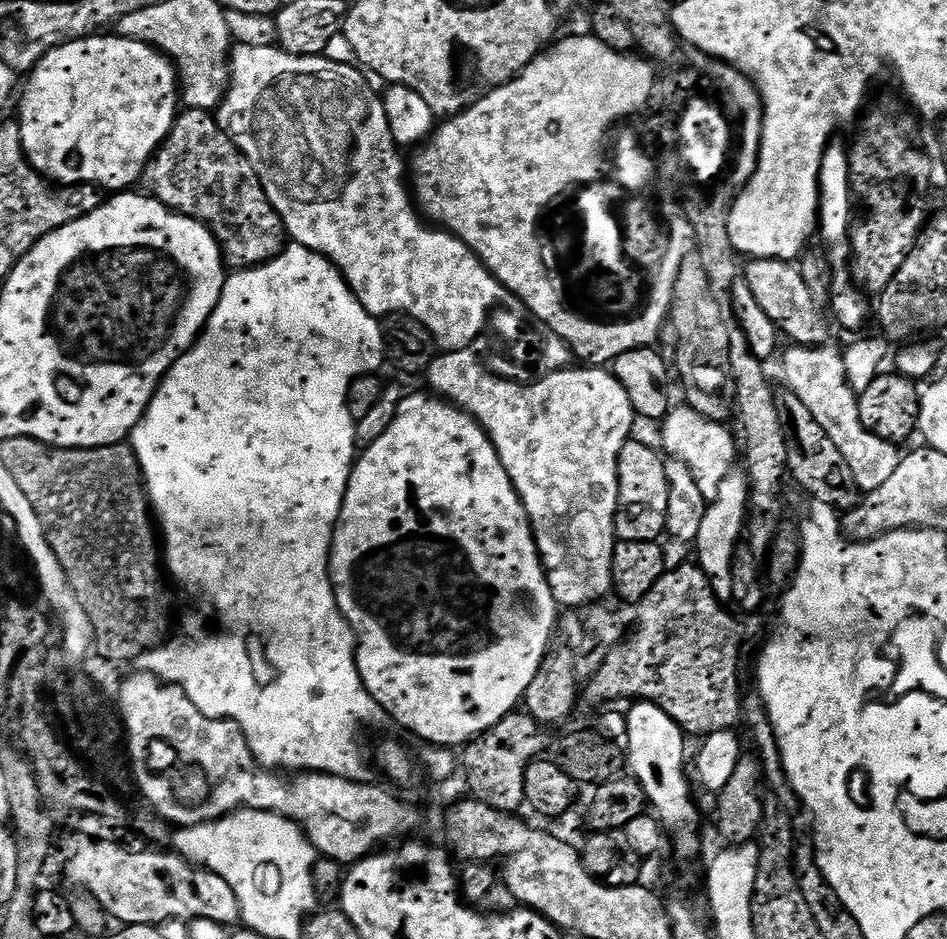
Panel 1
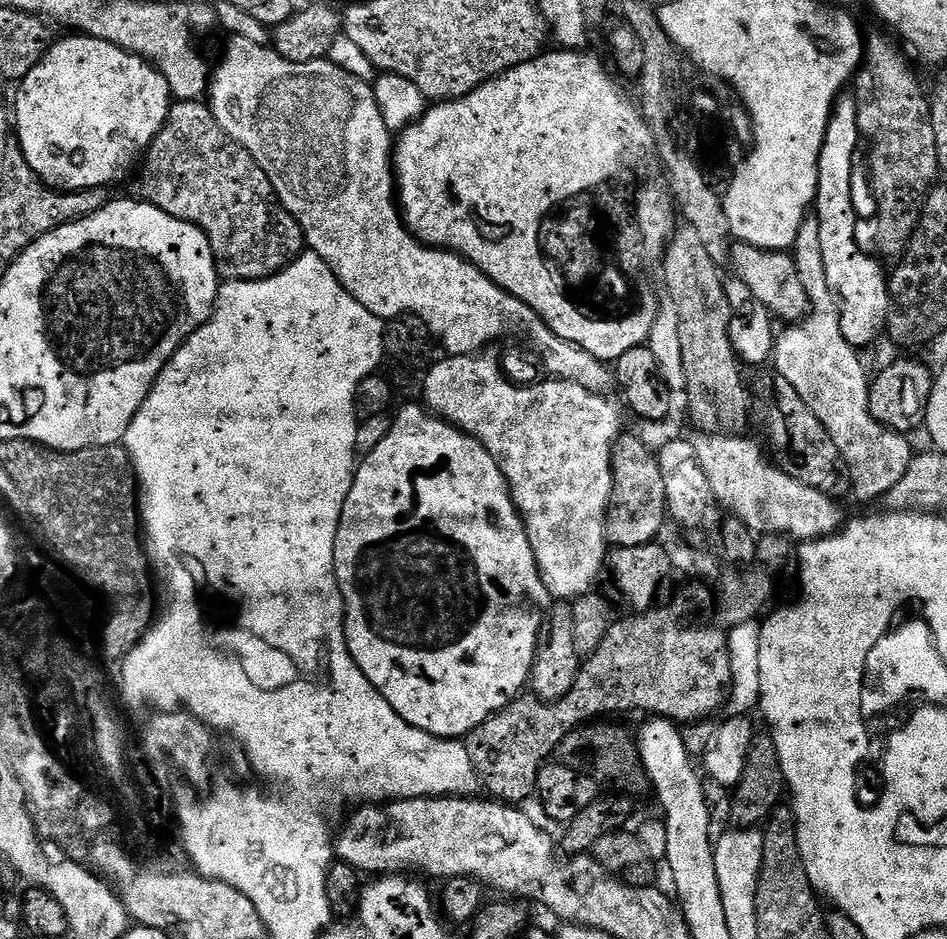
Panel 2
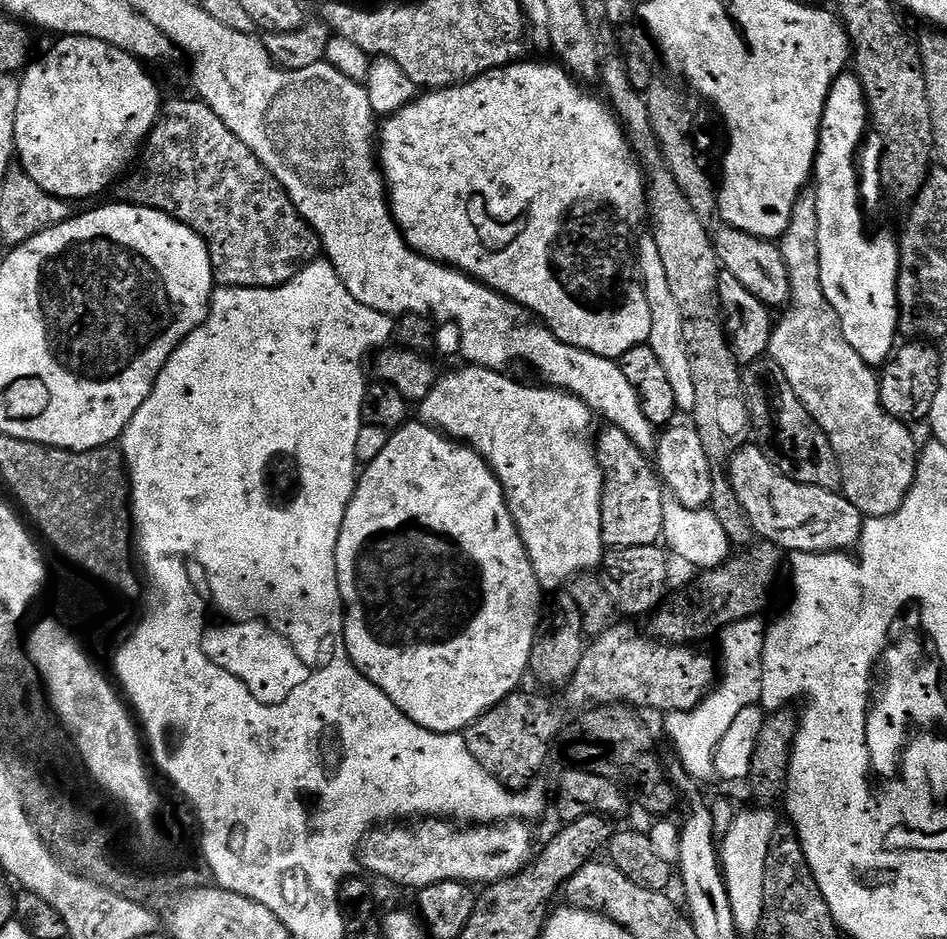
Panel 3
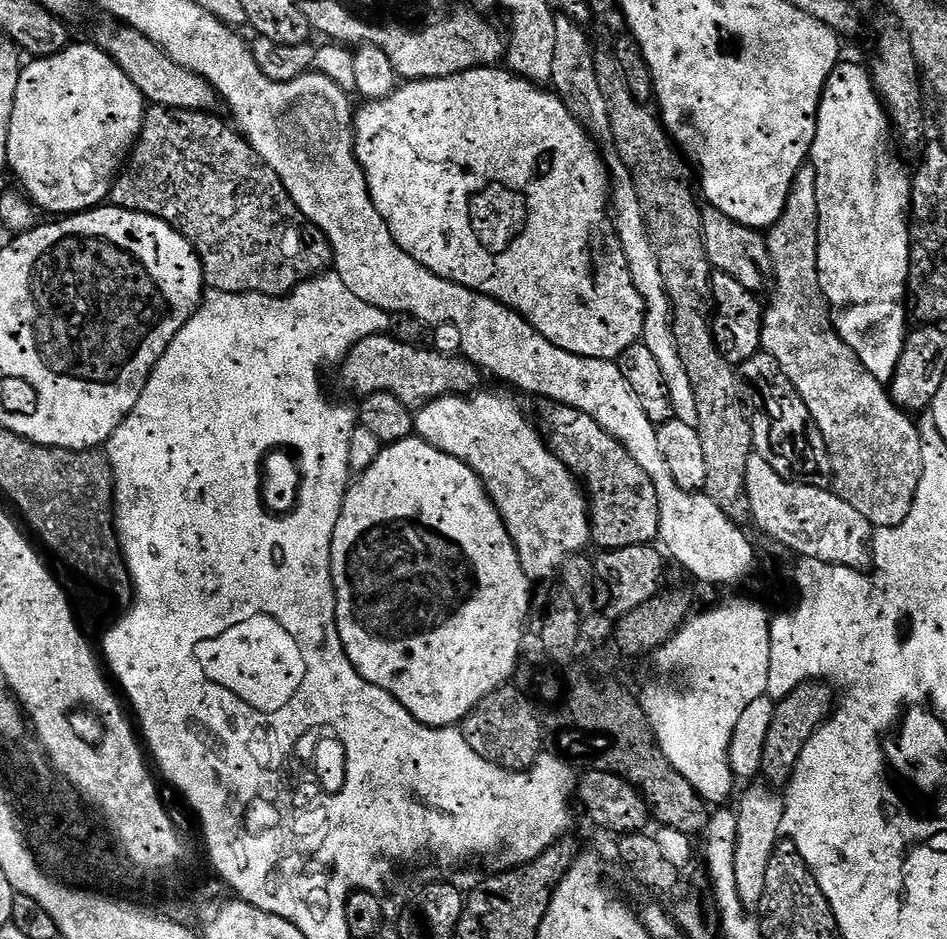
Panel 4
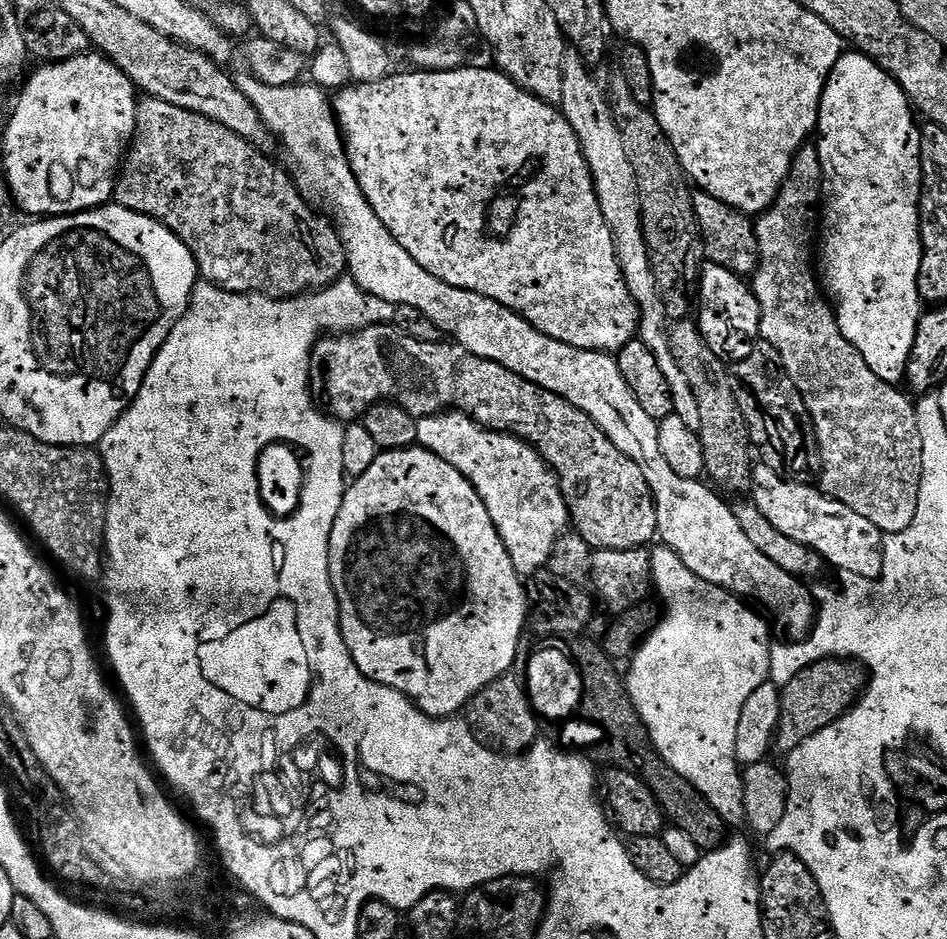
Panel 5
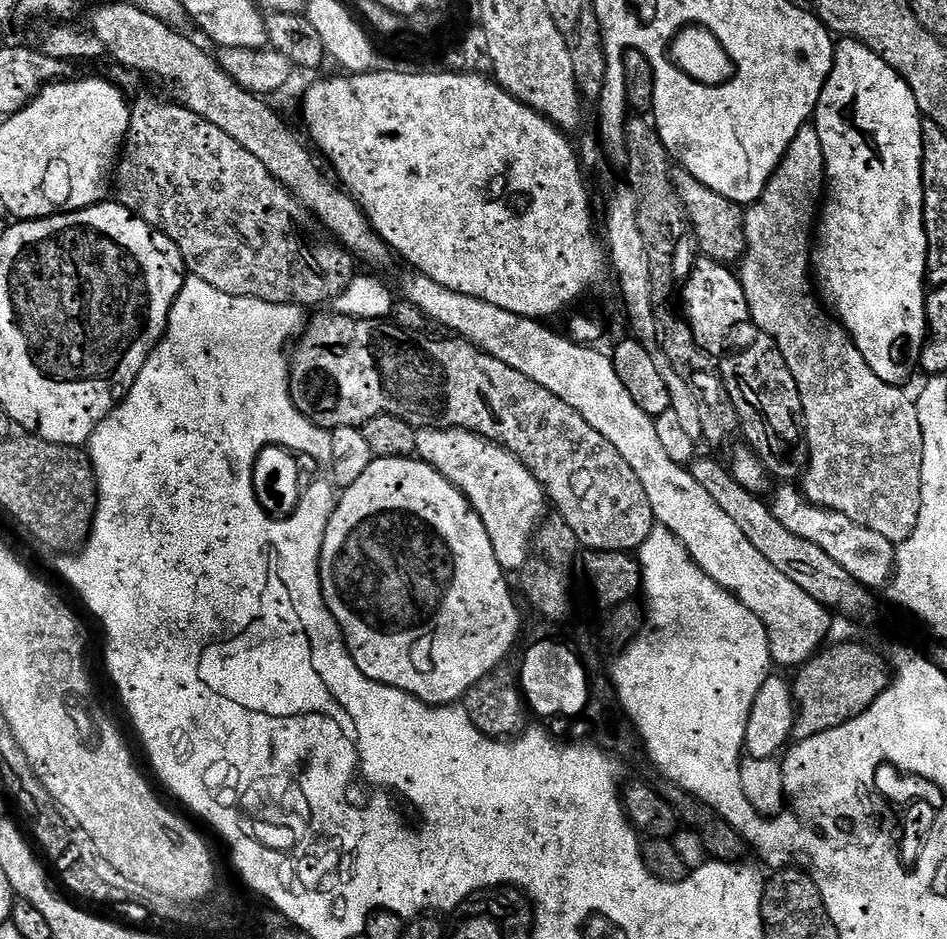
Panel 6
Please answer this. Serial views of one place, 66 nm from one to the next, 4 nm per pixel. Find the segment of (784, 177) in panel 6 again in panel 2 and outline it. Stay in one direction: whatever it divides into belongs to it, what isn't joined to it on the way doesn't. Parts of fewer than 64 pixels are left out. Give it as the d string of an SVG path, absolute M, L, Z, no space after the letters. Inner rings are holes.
M814 214L805 216L790 255L796 263L798 279L806 290L809 309L803 320L785 327L788 329L777 335L774 345L775 371L786 378L794 390L798 390L802 402L810 406L818 422L822 422L830 434L834 446L838 446L848 467L854 496L860 500L887 497L888 492L902 480L902 474L906 474L914 449L908 445L907 435L878 423L870 414L870 372L860 361L861 353L846 342L842 334L840 311L834 302L834 294L830 294L826 266L822 262L822 230Z

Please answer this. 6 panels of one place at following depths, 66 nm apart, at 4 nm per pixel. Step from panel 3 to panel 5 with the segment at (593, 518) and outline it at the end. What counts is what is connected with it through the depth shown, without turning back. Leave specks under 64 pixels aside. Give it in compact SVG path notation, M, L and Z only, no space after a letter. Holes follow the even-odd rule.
M449 410L439 416L422 416L416 425L416 444L438 454L442 462L450 462L478 490L478 498L490 510L490 522L494 522L514 570L522 578L531 578L547 569L555 543L570 528L568 507L552 467L525 440L483 428L464 412Z

